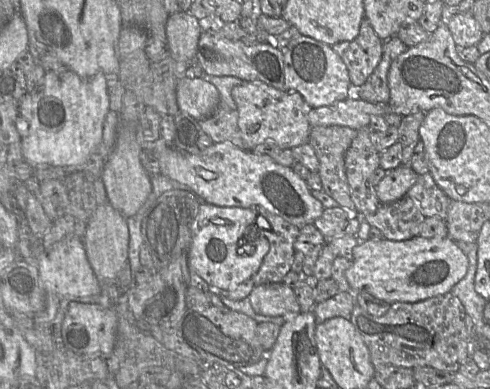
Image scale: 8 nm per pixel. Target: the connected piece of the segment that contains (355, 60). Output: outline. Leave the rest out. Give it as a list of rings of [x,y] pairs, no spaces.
[[[364,18],[355,39],[331,46],[345,63],[353,87],[362,86],[377,68],[383,56],[383,43]]]

